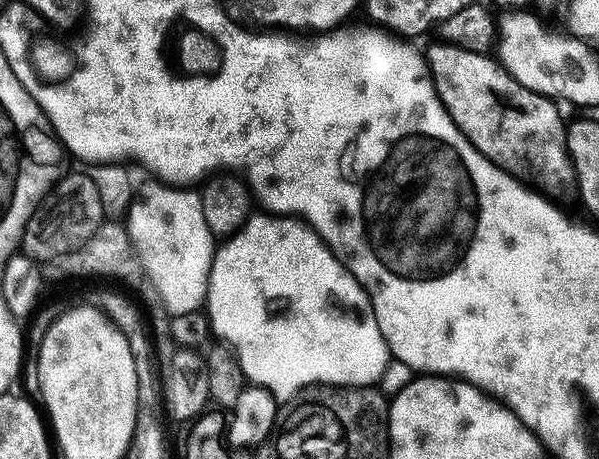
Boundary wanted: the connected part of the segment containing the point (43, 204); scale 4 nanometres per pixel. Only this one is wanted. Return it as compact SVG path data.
M69 174L59 178L54 189L39 202L38 209L34 211L22 233L21 253L35 258L35 263L41 264L52 256L77 250L104 221L100 194L88 174Z

